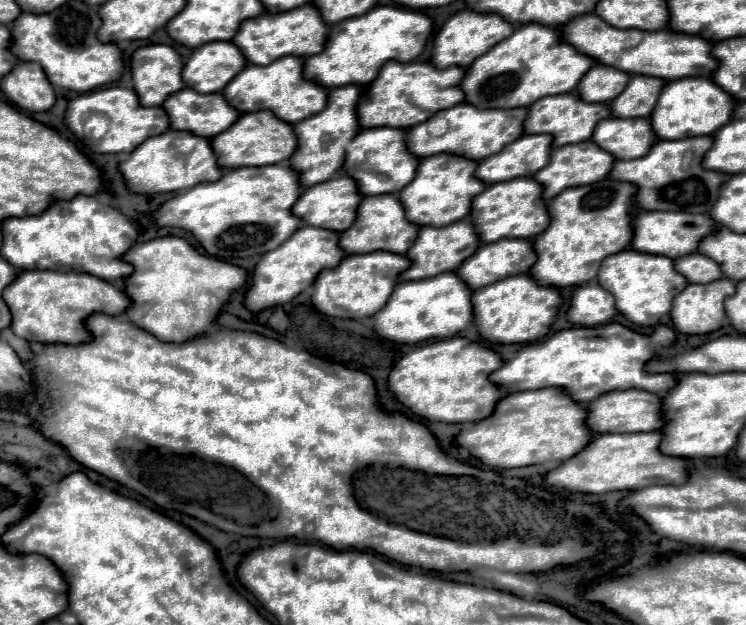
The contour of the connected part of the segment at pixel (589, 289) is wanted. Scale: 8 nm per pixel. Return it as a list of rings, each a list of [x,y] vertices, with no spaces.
[[[588,282],[574,290],[566,318],[578,326],[600,326],[616,314],[614,298],[600,284]]]

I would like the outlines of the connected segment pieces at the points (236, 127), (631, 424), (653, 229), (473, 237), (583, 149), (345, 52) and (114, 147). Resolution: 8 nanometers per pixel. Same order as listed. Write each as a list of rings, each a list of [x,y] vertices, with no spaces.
[[[248,112],[224,132],[210,138],[212,152],[222,170],[244,168],[244,166],[266,166],[286,162],[296,150],[296,136],[290,124],[282,124],[272,112]]]
[[[612,390],[598,396],[594,402],[586,406],[586,426],[594,434],[606,432],[654,432],[662,426],[660,416],[660,398],[658,394],[646,390]]]
[[[638,212],[632,220],[632,240],[630,250],[646,252],[654,256],[668,256],[672,260],[692,254],[698,250],[698,244],[704,236],[716,232],[714,220],[708,214],[690,214],[690,212]]]
[[[458,220],[448,226],[426,226],[418,228],[418,236],[410,250],[406,252],[406,258],[410,260],[410,266],[398,276],[402,280],[422,280],[422,278],[432,278],[442,272],[454,272],[462,260],[472,256],[476,248],[480,246],[480,238],[474,232],[474,226],[470,220]]]
[[[586,140],[580,144],[566,144],[562,148],[554,148],[550,152],[550,162],[542,170],[538,170],[532,178],[538,180],[538,184],[542,184],[542,200],[548,202],[558,192],[562,192],[566,188],[582,186],[582,184],[594,184],[594,182],[606,178],[610,168],[612,168],[612,162],[614,162],[614,158],[608,152],[598,148],[594,142]]]
[[[376,6],[354,20],[342,20],[330,26],[324,50],[304,60],[304,78],[324,88],[338,88],[346,84],[368,86],[370,80],[378,76],[378,70],[384,62],[412,62],[418,58],[426,46],[430,32],[432,22],[422,12],[398,6]]]
[[[108,86],[68,100],[64,124],[80,142],[88,146],[88,150],[100,154],[118,154],[118,152],[132,152],[138,144],[142,144],[142,140],[166,132],[168,116],[162,108],[140,106],[134,90]]]

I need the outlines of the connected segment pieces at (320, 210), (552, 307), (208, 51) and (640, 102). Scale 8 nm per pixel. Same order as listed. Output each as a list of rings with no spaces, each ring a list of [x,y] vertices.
[[[338,174],[338,176],[334,176],[334,178],[330,178],[322,184],[304,188],[302,196],[296,200],[296,204],[292,208],[292,214],[308,226],[326,228],[326,230],[334,230],[334,232],[344,232],[346,228],[350,228],[350,224],[354,224],[356,208],[358,208],[360,200],[362,200],[362,196],[358,194],[356,182],[346,174]]]
[[[528,274],[508,276],[506,280],[498,280],[486,288],[478,288],[478,292],[472,292],[474,324],[480,338],[490,344],[528,344],[542,338],[554,322],[558,306],[558,290],[538,286]]]
[[[210,42],[196,48],[182,68],[182,80],[196,92],[220,92],[242,68],[246,58],[230,42]]]
[[[630,76],[622,94],[610,102],[612,116],[646,118],[654,110],[664,80],[654,76]]]

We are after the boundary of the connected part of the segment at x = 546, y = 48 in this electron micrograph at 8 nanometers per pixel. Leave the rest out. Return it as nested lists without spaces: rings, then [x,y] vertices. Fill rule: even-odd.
[[[524,24],[522,28],[516,26],[512,36],[474,60],[466,68],[460,88],[464,92],[464,102],[476,108],[528,108],[542,96],[574,92],[590,64],[590,56],[576,52],[570,44],[560,40],[558,28]]]

